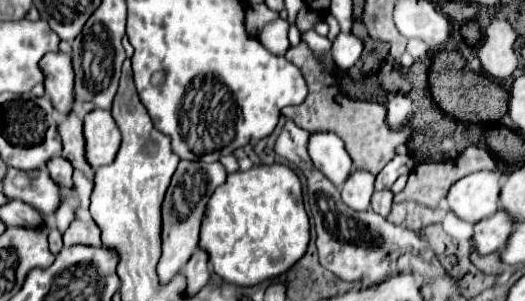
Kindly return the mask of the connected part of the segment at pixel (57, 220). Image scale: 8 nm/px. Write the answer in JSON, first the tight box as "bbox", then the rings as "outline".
{"bbox":[54,196,74,234],"outline":[[[64,196],[60,210],[56,210],[56,214],[54,214],[54,226],[60,230],[60,234],[64,234],[72,220],[74,220],[74,208],[68,204],[68,196]]]}

